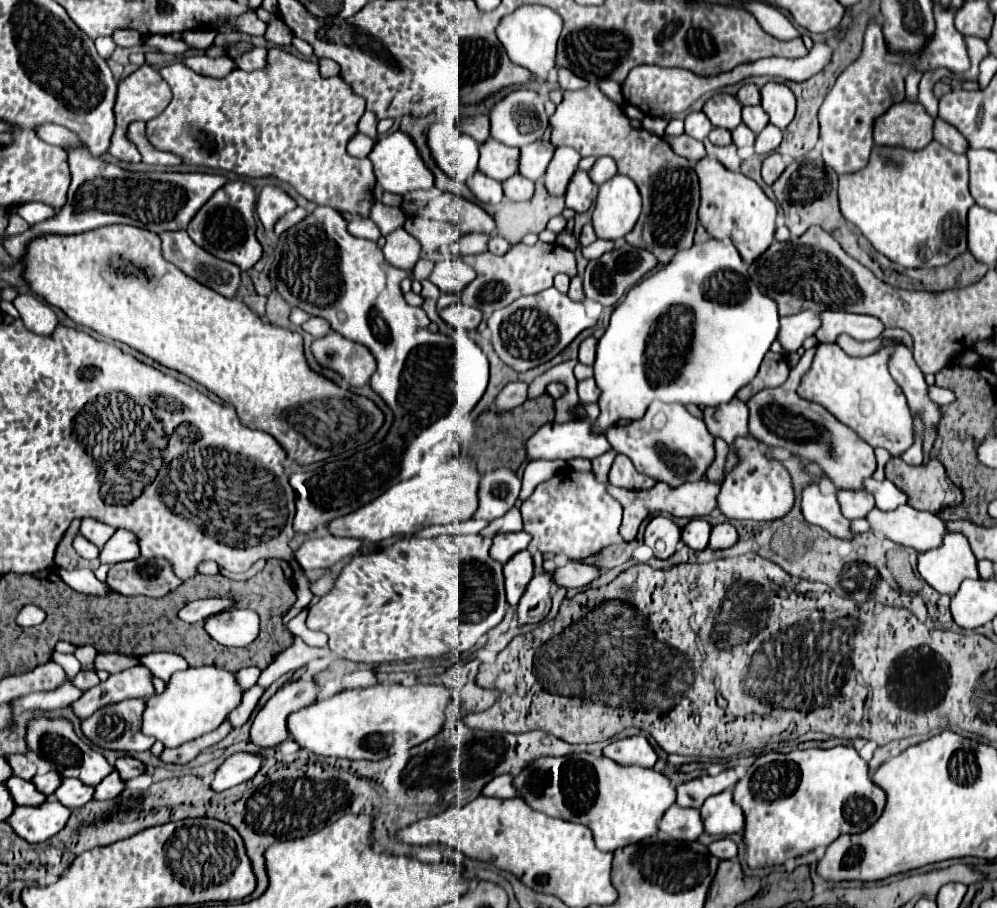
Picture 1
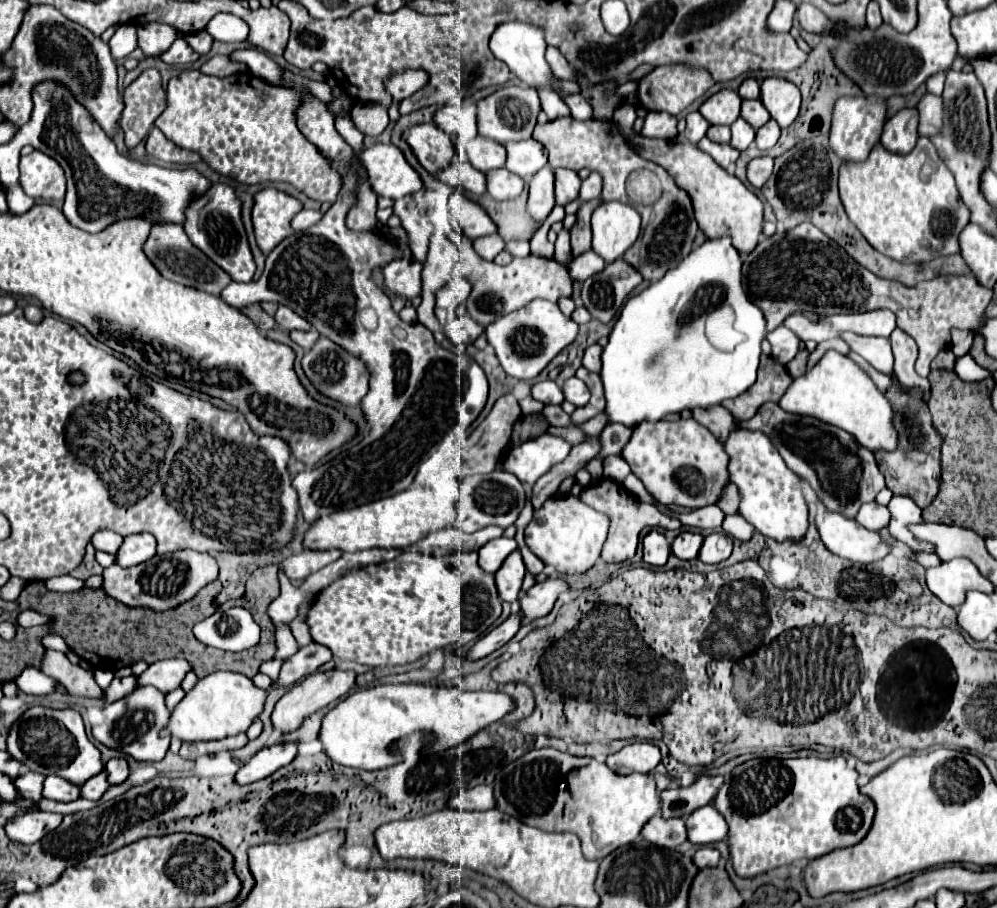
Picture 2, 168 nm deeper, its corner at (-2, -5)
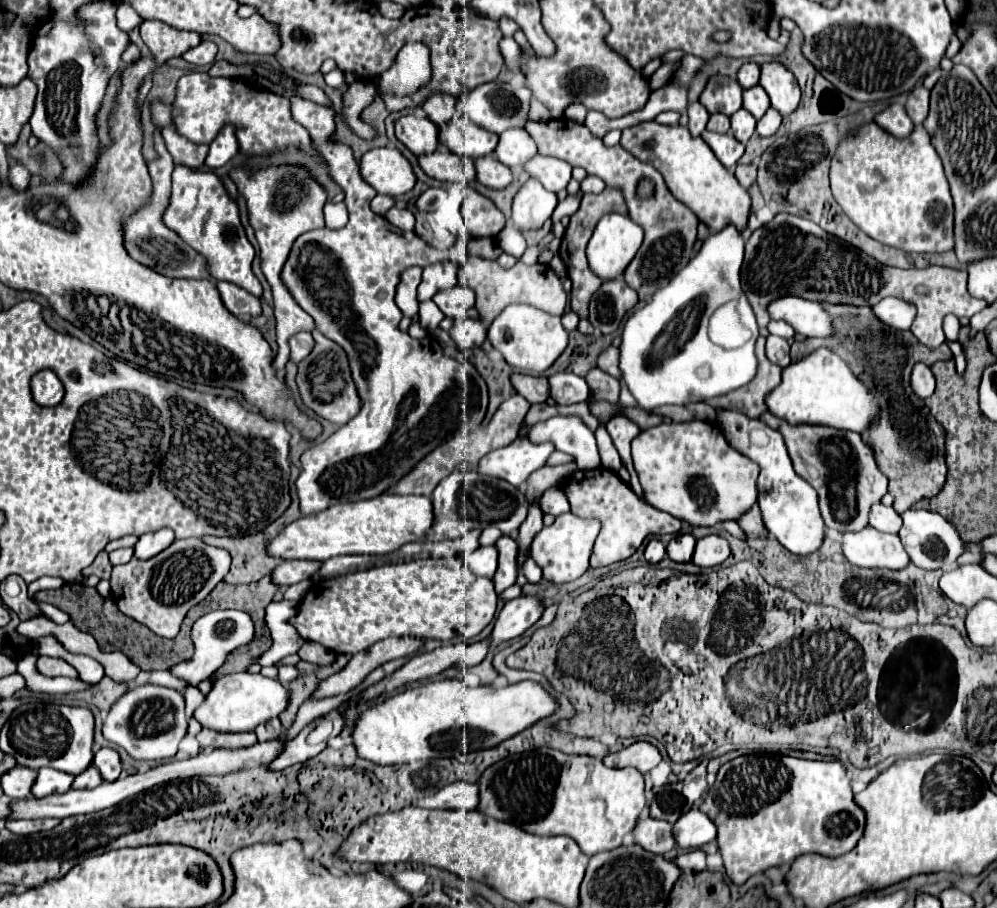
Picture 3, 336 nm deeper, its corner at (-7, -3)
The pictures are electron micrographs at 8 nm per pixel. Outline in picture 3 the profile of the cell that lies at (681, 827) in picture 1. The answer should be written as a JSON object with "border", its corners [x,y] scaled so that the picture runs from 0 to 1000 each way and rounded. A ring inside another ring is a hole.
{"border":[[[643,899],[636,912],[636,925],[650,938],[666,941],[674,934],[678,934],[678,923],[674,919],[672,905],[662,905],[658,901]]]}

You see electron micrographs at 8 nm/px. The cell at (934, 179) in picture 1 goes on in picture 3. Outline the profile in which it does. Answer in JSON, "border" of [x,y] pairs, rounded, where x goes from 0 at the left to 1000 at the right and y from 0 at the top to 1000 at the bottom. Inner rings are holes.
{"border":[[[877,134],[861,141],[857,150],[841,161],[835,174],[832,203],[839,222],[853,238],[853,242],[873,262],[889,271],[903,273],[907,278],[957,275],[957,222],[947,192],[947,183],[937,161],[933,159],[933,150],[927,139],[919,139],[917,145],[907,154],[897,152]]]}

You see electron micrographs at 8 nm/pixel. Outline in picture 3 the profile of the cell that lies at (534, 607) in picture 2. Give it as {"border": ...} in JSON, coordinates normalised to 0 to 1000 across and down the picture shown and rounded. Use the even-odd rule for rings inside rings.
{"border":[[[522,656],[512,661],[502,672],[499,683],[493,694],[493,711],[499,711],[506,705],[520,703],[526,694],[538,687],[546,676],[546,665],[542,656]]]}

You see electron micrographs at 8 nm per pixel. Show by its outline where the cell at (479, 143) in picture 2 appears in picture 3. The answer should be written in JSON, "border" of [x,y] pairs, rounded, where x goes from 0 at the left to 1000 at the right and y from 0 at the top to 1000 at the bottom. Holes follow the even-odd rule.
{"border":[[[457,130],[449,137],[449,141],[441,145],[441,154],[449,161],[449,165],[457,167],[459,172],[477,176],[495,170],[499,159],[499,148],[493,148],[477,137],[467,139],[467,134]]]}

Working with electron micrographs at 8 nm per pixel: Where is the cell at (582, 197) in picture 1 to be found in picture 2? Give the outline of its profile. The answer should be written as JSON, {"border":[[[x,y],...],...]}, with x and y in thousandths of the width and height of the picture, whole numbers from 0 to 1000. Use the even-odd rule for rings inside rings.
{"border":[[[557,185],[555,192],[557,192],[557,222],[561,227],[567,227],[569,222],[581,216],[583,196],[579,194],[577,187],[571,185]]]}

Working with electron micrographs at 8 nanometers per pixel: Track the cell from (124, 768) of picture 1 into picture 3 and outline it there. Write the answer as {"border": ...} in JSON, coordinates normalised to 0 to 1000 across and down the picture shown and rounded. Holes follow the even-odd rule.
{"border":[[[102,824],[94,830],[94,844],[100,848],[102,857],[112,861],[122,852],[122,837],[116,826],[112,824]]]}

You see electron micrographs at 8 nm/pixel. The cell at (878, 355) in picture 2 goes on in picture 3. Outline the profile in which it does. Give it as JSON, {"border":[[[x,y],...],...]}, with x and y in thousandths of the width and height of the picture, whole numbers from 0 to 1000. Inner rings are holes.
{"border":[[[786,326],[776,330],[770,337],[774,352],[788,352],[798,361],[800,368],[812,370],[812,372],[830,372],[837,368],[835,350],[830,350],[830,344],[818,335],[810,333],[798,326]]]}

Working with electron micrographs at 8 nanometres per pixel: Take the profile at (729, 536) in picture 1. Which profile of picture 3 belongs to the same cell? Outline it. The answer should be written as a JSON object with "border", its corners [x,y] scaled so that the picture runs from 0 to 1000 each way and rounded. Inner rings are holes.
{"border":[[[714,588],[706,590],[698,597],[698,608],[694,612],[694,619],[700,623],[720,623],[732,612],[732,599],[726,590]]]}

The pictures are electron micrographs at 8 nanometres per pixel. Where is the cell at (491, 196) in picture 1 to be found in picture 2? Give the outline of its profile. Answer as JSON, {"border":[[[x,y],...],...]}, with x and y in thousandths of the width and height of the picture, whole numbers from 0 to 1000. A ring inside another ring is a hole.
{"border":[[[454,176],[448,185],[440,187],[436,192],[436,196],[448,205],[454,205],[454,207],[466,207],[470,211],[476,211],[476,214],[486,214],[486,192],[476,187],[470,178],[460,178],[460,176]]]}

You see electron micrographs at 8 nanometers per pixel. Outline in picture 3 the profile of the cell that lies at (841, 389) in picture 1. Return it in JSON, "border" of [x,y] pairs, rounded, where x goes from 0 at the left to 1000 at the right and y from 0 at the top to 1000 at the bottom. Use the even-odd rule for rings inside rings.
{"border":[[[820,383],[816,390],[794,399],[784,410],[784,423],[770,434],[770,452],[792,467],[826,467],[865,478],[883,460],[879,436],[855,412],[853,403],[835,385]]]}

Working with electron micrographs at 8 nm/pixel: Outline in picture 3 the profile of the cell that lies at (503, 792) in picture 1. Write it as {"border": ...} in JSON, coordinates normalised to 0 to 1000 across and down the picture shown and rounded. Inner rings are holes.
{"border":[[[471,861],[449,863],[441,872],[415,883],[415,888],[423,890],[449,890],[449,892],[477,892],[479,885],[481,885],[479,863]]]}

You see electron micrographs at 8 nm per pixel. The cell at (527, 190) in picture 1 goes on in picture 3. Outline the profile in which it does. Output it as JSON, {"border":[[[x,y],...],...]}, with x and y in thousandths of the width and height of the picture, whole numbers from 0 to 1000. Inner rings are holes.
{"border":[[[495,172],[477,176],[477,196],[481,203],[485,203],[493,209],[504,209],[510,203],[514,203],[514,198],[516,198],[514,187],[510,187],[510,183],[502,181]]]}

